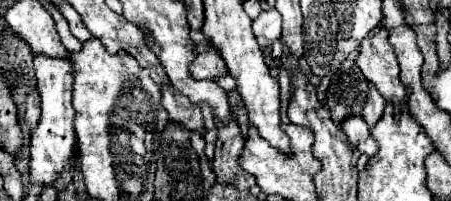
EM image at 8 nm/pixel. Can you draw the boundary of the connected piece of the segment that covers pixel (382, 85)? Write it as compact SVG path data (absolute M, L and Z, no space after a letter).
M385 28L373 30L361 44L357 66L363 76L375 84L379 94L395 108L403 106L405 86L399 80L399 64L391 44L387 42Z

